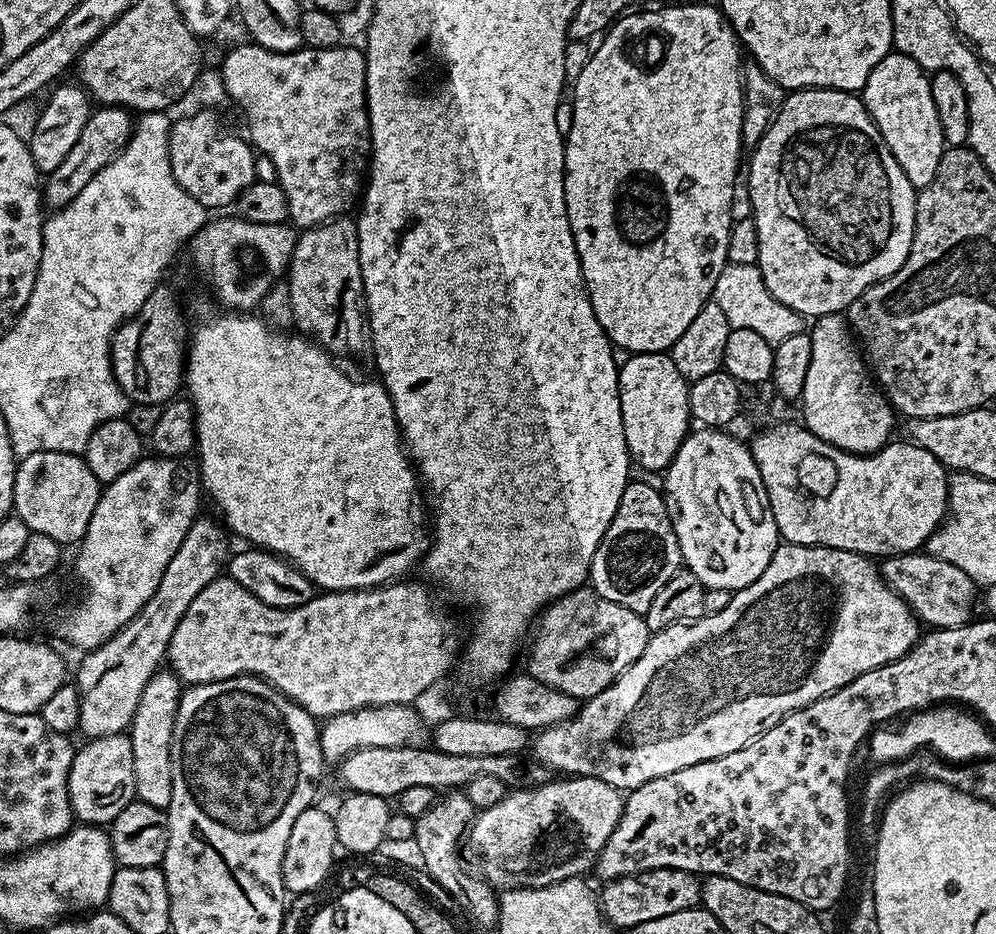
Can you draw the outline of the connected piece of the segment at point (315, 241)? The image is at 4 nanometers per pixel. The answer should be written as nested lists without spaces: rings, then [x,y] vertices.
[[[337,218],[317,228],[303,229],[296,238],[286,283],[290,290],[292,322],[303,335],[336,358],[358,351],[363,344],[365,347],[364,279],[355,219]]]

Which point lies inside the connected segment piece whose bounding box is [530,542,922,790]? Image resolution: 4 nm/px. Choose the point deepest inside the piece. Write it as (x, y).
(816, 618)

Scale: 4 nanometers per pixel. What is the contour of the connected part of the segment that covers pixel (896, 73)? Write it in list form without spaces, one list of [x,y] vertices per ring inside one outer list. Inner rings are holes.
[[[895,50],[888,53],[874,70],[870,70],[870,78],[862,90],[862,99],[878,126],[890,154],[894,154],[894,162],[902,166],[902,174],[911,182],[913,188],[919,190],[934,182],[934,174],[938,174],[938,162],[942,162],[942,154],[946,147],[942,138],[942,122],[938,122],[938,110],[934,110],[934,94],[930,94],[932,81],[929,73],[920,67],[914,58]]]

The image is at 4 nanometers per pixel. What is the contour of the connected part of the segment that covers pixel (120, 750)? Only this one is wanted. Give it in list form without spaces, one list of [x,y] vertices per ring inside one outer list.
[[[119,732],[84,743],[88,744],[76,748],[76,757],[70,766],[68,797],[72,803],[72,814],[81,825],[108,826],[136,800],[132,738]]]

